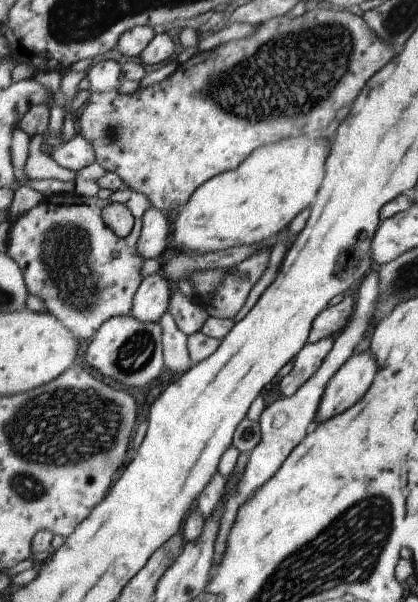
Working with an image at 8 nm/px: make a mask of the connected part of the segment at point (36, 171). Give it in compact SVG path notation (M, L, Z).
M36 140L29 146L29 155L24 164L24 175L29 179L53 178L61 182L77 180L77 171L61 166L52 154L45 154Z

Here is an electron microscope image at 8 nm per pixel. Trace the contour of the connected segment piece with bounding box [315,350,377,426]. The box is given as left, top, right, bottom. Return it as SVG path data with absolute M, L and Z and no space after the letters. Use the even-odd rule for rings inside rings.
M368 350L353 355L329 381L318 410L315 426L317 426L317 422L327 422L329 418L333 418L337 414L343 414L351 406L361 402L363 396L367 394L367 390L371 388L371 384L375 380L375 374L377 374L377 361L374 356L369 354Z

